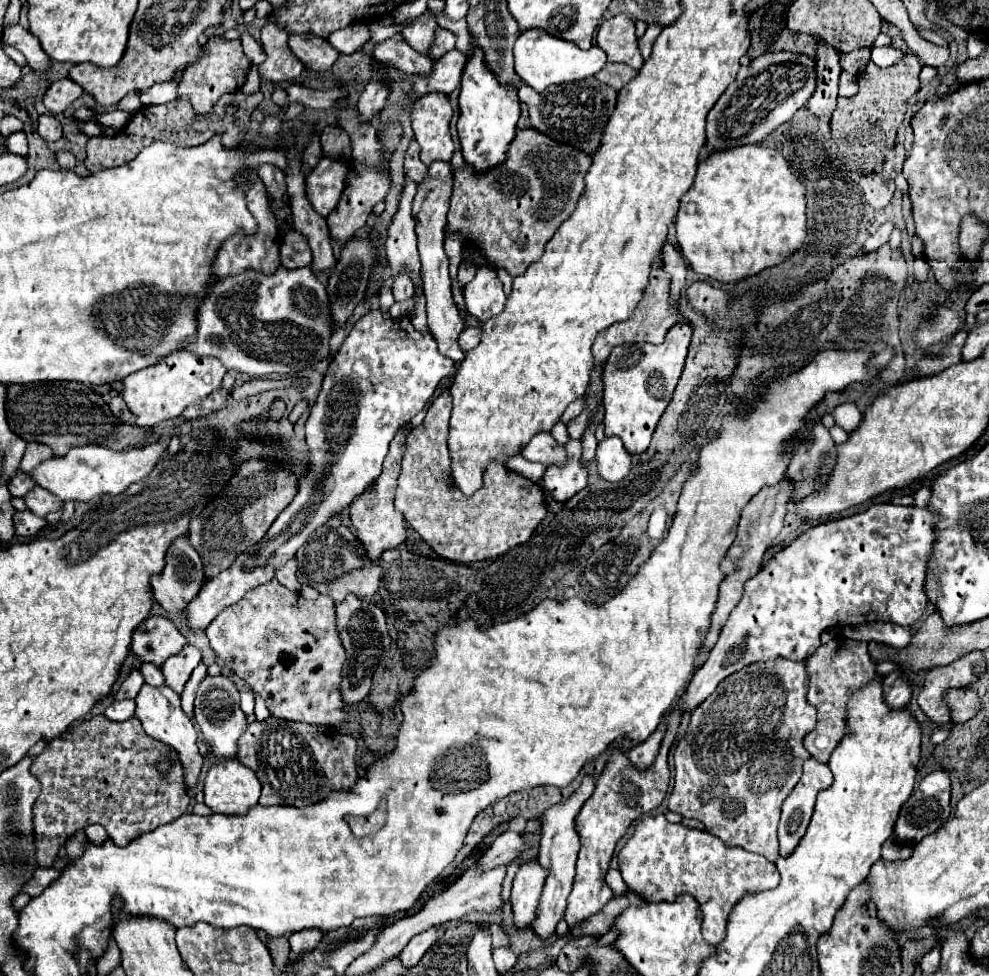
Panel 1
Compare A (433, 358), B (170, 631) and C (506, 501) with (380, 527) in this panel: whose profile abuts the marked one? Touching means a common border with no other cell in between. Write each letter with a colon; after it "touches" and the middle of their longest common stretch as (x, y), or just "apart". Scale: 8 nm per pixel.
A: touches (381, 465)
B: apart
C: touches (397, 481)

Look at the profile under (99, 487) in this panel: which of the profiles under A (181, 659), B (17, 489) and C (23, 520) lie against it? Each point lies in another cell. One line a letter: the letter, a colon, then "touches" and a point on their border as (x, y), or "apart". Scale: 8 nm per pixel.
A: apart
B: touches (33, 478)
C: apart

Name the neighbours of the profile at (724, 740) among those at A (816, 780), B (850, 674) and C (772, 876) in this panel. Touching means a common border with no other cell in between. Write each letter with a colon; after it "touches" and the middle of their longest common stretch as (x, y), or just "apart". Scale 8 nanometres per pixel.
A: touches (784, 802)
B: touches (810, 705)
C: touches (738, 845)

